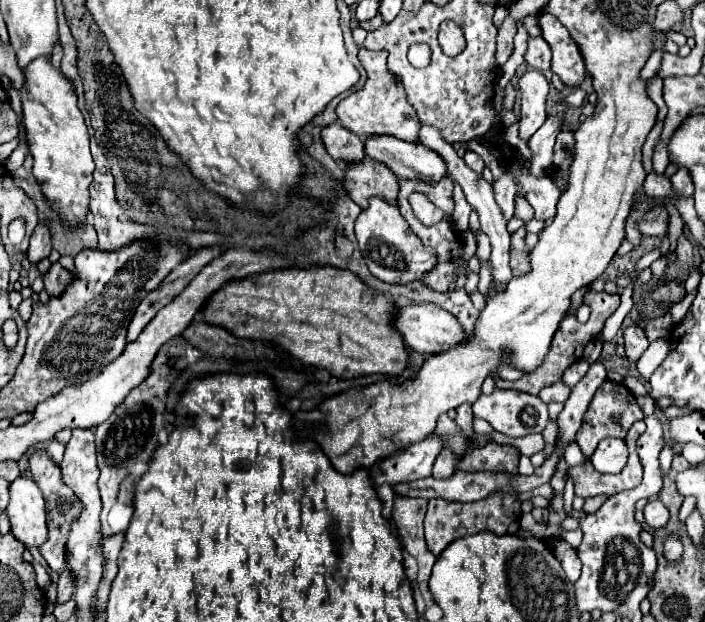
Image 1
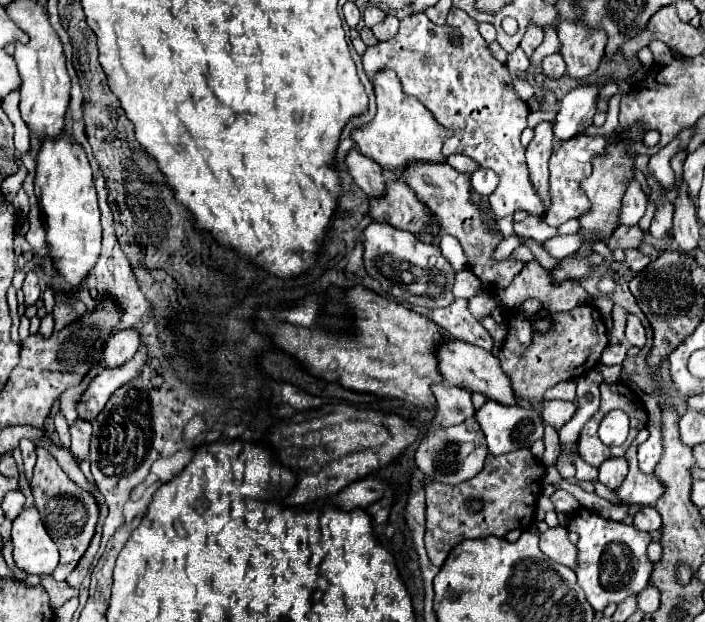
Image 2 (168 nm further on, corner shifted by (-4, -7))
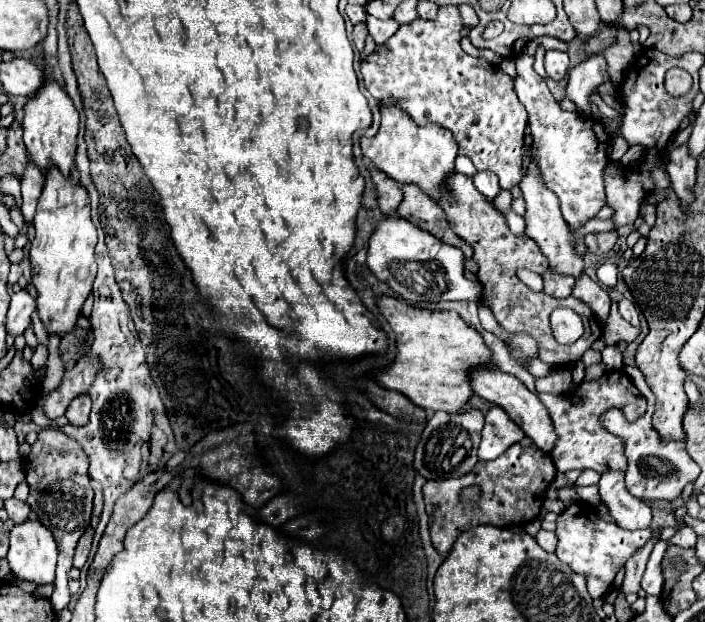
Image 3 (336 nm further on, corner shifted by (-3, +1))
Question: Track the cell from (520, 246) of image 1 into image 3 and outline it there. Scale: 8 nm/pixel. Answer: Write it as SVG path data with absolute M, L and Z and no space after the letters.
M547 270L543 274L543 282L545 282L545 294L553 296L553 298L567 298L573 292L575 280L571 280L571 276L559 276L551 270Z

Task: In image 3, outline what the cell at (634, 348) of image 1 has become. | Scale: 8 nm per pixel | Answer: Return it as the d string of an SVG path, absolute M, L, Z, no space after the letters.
M619 300L619 312L621 312L621 316L627 320L627 322L631 322L633 326L639 326L639 314L637 314L637 310L635 310L635 306L629 302L629 300Z

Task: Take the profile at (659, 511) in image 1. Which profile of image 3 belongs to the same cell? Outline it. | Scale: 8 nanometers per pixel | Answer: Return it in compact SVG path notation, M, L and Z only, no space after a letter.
M609 470L609 472L601 474L601 480L597 484L601 504L607 506L611 518L621 528L625 528L625 530L649 528L649 524L651 524L651 508L643 500L631 496L625 490L624 479L625 474L615 472L615 470Z

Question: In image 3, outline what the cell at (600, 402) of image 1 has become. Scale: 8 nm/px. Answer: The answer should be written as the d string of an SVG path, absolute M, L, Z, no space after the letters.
M607 370L601 378L591 382L581 382L575 386L569 396L555 396L555 394L539 394L541 402L547 406L551 420L555 424L555 432L559 436L557 446L551 452L553 464L559 472L569 472L575 468L591 468L599 474L607 470L627 470L625 458L625 444L619 436L609 434L607 428L601 424L601 416L609 408L619 408L629 422L641 418L647 410L647 402L643 394L635 388L631 378L625 370Z

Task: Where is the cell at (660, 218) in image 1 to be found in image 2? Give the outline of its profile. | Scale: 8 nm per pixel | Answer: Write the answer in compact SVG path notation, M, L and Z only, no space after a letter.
M618 226L616 232L612 234L612 238L606 242L610 250L616 250L616 248L638 248L644 240L644 230L640 226Z

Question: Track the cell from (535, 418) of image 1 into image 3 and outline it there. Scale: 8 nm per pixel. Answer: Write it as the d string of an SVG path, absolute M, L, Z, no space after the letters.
M499 406L489 410L481 434L481 444L477 450L479 460L495 460L511 444L523 440L523 430Z

